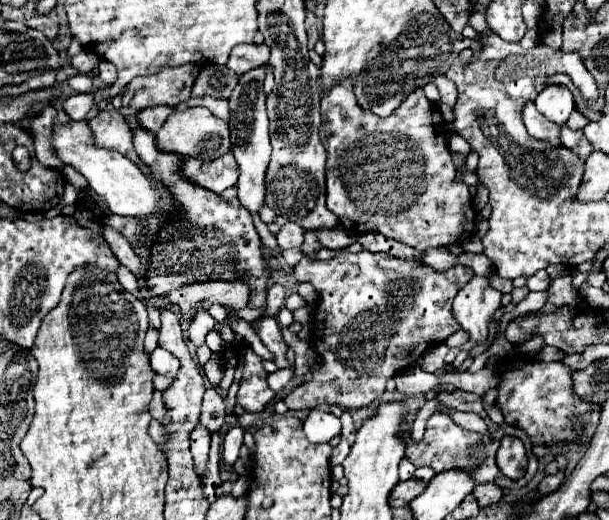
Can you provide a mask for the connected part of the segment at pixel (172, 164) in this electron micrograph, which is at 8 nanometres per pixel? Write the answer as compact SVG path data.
M136 127L134 149L142 163L148 165L152 177L168 187L176 207L182 211L168 217L152 241L152 255L144 273L152 297L166 295L168 291L190 283L242 279L250 287L248 307L264 307L268 291L266 283L272 271L266 267L262 241L254 229L252 215L238 201L236 187L230 187L224 193L208 193L208 189L200 189L200 185L188 185L188 181L180 177L180 165L184 165L182 157L162 153L154 145L154 135L142 127Z

